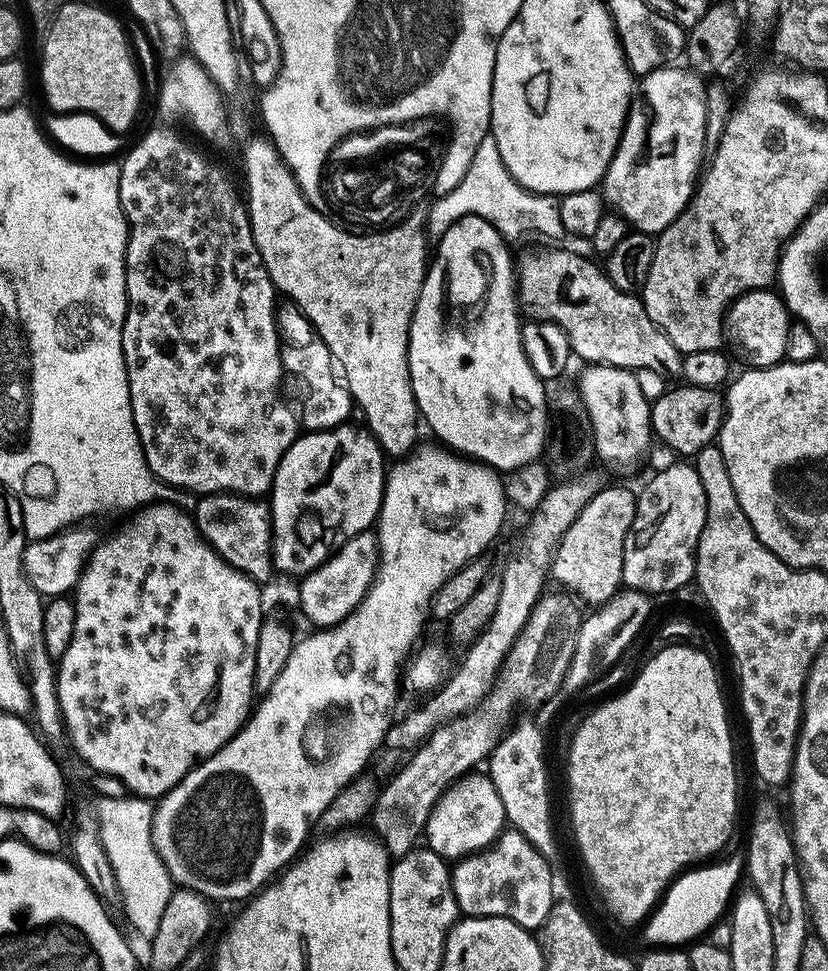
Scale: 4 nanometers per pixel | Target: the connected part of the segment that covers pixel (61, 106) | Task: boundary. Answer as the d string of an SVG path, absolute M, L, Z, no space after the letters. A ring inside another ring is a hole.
M65 2L43 40L44 61L40 64L40 80L44 83L44 96L53 108L51 111L56 114L88 112L100 119L112 132L124 134L140 112L140 96L142 97L142 81L125 25L120 25L110 13L103 12L92 4Z

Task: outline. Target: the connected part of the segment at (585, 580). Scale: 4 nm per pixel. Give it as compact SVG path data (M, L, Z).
M601 487L594 494L594 498L590 498L590 502L586 502L582 514L578 514L578 518L574 518L570 530L566 530L562 542L556 547L550 569L551 579L553 581L556 579L564 587L561 589L567 590L573 597L579 598L581 601L584 599L588 606L605 604L615 592L621 591L624 543L634 522L636 498L637 493L631 492L628 488Z

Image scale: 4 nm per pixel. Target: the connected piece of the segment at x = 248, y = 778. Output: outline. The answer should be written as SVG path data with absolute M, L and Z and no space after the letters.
M440 446L435 447L424 449L421 447L413 451L399 462L393 463L396 465L393 468L391 465L387 473L384 481L384 501L380 503L378 517L381 559L376 577L368 587L364 600L349 616L342 618L342 622L333 624L331 628L313 631L313 636L308 636L305 640L297 639L293 643L292 653L286 666L282 666L282 674L278 674L274 686L270 686L270 690L263 693L261 700L264 701L261 704L259 701L255 705L254 711L244 721L244 727L237 732L234 738L230 738L230 742L226 742L226 746L219 748L210 758L200 761L165 796L159 797L152 814L152 837L166 870L172 876L173 885L190 888L207 896L213 902L219 902L219 900L247 901L253 894L259 893L277 873L288 868L301 855L302 849L309 843L307 842L308 835L313 835L316 820L334 802L339 792L361 775L360 771L367 766L368 759L376 752L376 747L379 749L383 745L384 735L390 727L388 715L391 714L392 703L396 700L396 670L401 669L406 655L413 649L412 643L419 638L420 631L424 628L424 619L426 621L429 619L432 595L459 568L465 568L471 560L481 559L485 555L484 551L495 542L496 535L499 534L500 527L504 524L506 501L501 473L497 469L489 468L488 465L475 460L469 460L451 450L445 450Z

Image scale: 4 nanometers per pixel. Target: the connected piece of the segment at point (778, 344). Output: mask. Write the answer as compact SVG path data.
M775 291L743 292L728 306L724 314L724 335L731 355L748 368L769 368L786 357L790 313L783 299Z

